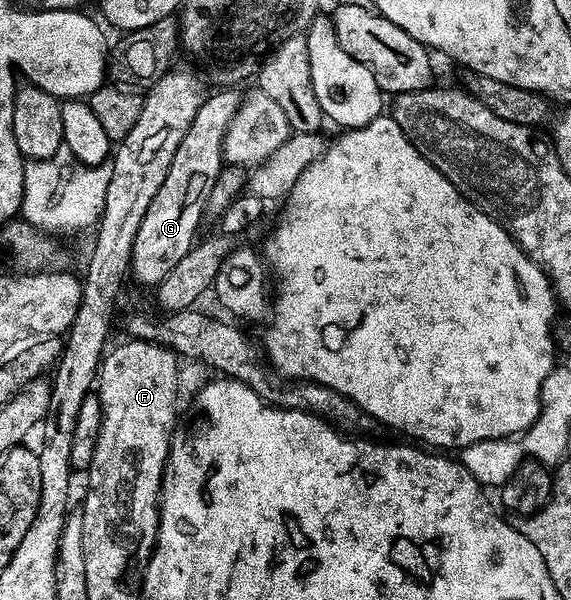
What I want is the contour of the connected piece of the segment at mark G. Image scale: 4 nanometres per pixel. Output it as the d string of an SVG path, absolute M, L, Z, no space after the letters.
M219 89L216 92L216 95L208 94L201 109L197 109L197 117L193 117L189 133L185 133L181 145L177 145L169 173L165 173L165 181L161 181L157 197L149 201L141 229L137 229L130 274L135 275L136 281L144 283L148 289L154 289L161 281L165 281L173 265L177 265L177 261L181 261L181 257L185 257L185 253L189 253L195 246L195 234L199 231L199 223L204 222L203 214L209 201L209 192L213 190L213 181L217 181L217 173L221 173L225 166L223 138L238 111L241 95L235 89Z

